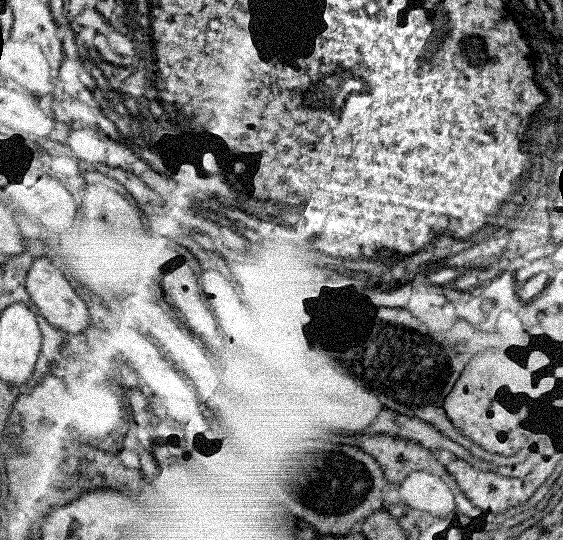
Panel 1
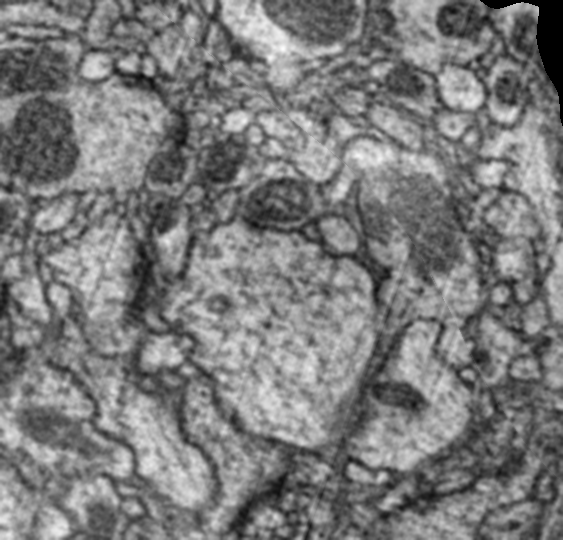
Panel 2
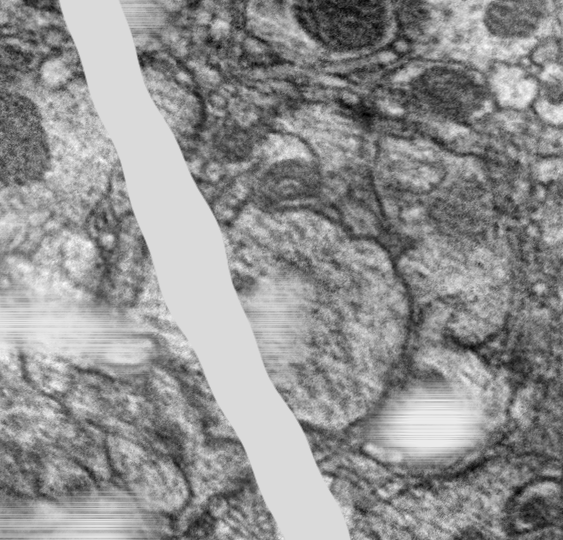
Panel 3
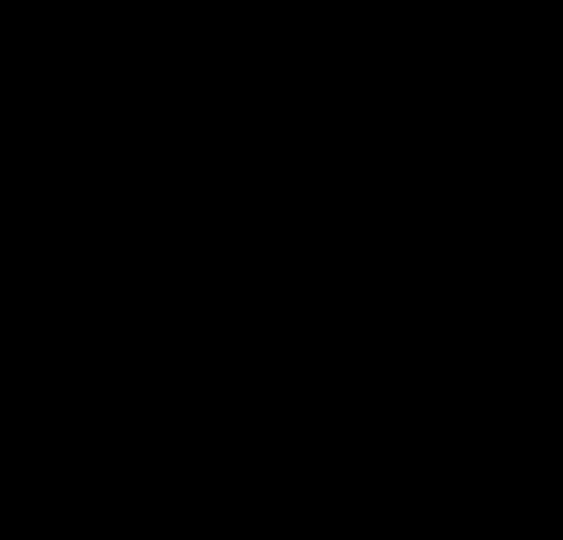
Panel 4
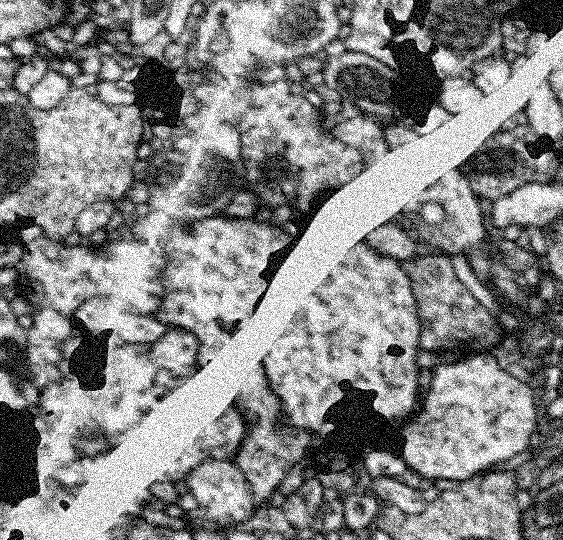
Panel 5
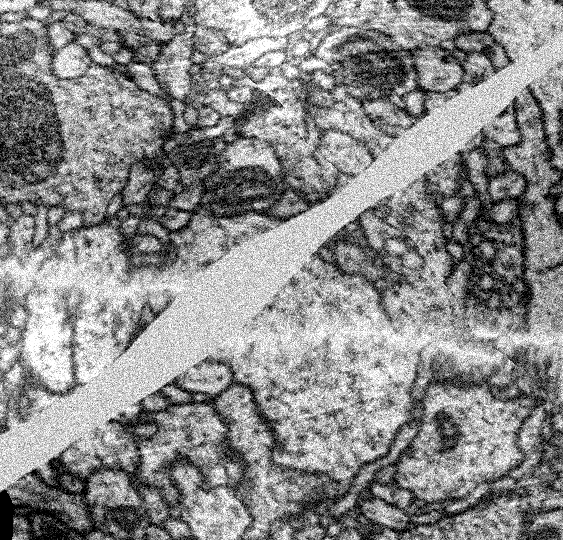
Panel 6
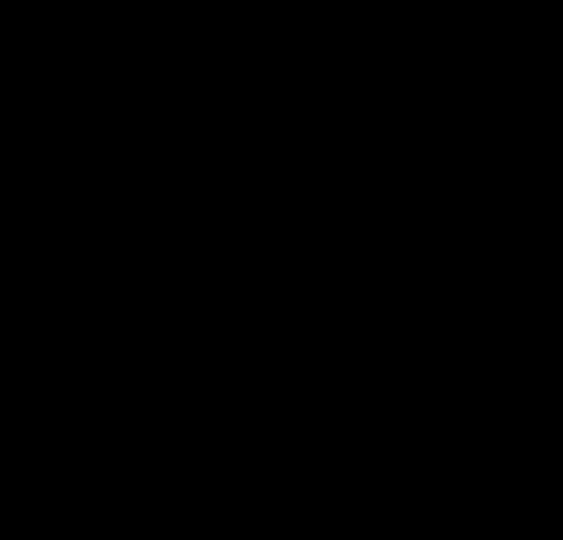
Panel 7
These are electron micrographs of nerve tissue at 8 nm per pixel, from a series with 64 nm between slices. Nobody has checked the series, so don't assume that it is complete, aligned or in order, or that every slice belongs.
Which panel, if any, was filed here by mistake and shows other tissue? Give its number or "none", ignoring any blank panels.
1

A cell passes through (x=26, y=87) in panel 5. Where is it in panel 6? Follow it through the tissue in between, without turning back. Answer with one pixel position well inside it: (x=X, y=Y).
(x=58, y=33)

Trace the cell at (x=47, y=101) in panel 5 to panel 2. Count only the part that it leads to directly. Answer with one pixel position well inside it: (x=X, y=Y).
(x=97, y=65)

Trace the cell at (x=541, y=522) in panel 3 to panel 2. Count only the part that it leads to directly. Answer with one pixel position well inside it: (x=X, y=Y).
(x=505, y=529)

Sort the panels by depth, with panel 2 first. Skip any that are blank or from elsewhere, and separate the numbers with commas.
2, 3, 6, 5

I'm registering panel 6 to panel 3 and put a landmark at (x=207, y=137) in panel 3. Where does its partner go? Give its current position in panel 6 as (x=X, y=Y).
(x=172, y=145)

